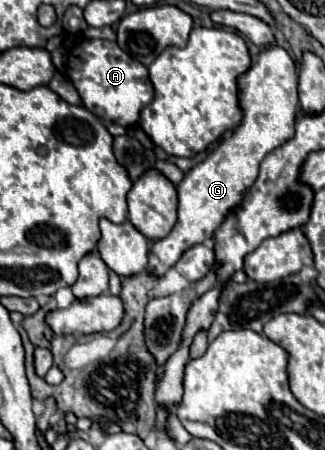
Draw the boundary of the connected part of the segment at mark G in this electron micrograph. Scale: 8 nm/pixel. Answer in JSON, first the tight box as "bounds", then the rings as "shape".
{"bounds":[152,44,298,276],"shape":[[[272,44],[260,50],[258,60],[238,76],[238,106],[242,110],[238,126],[178,184],[178,222],[166,238],[152,244],[152,252],[160,258],[160,264],[154,268],[158,276],[164,276],[190,246],[208,244],[212,240],[226,216],[242,204],[248,188],[256,182],[264,156],[294,136],[298,68],[284,48]]]}

